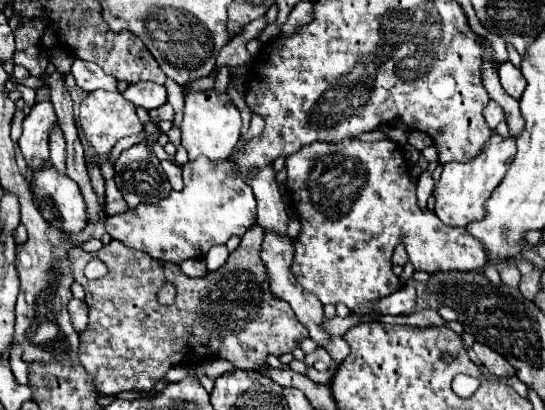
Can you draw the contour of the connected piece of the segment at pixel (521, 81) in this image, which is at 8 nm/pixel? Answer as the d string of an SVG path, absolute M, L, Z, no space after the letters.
M503 62L499 66L499 80L509 96L513 96L515 100L521 98L521 94L525 90L525 78L519 68L515 68L511 62Z

